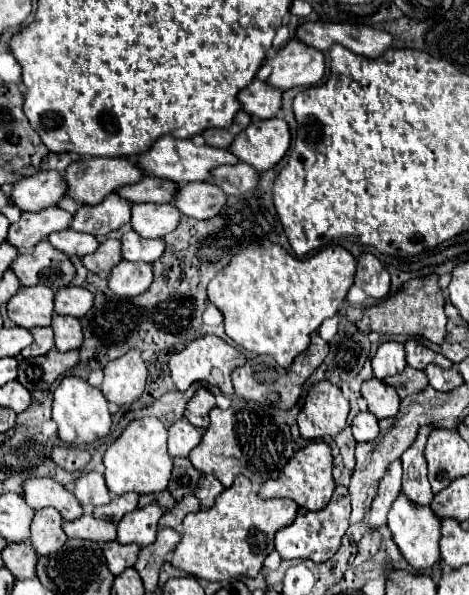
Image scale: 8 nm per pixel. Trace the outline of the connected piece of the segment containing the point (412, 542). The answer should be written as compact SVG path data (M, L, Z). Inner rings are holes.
M402 491L396 497L396 501L392 503L390 511L390 533L394 543L398 545L402 557L416 569L416 571L426 571L432 569L438 561L440 561L440 551L438 551L438 537L440 537L440 521L438 517L432 513L432 509L428 505L416 505L412 503Z

